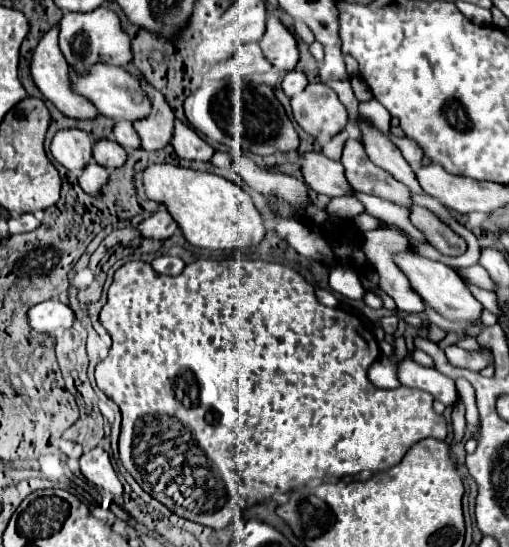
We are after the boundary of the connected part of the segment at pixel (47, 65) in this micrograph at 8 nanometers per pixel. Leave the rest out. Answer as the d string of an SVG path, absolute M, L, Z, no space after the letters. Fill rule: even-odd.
M53 27L49 33L43 35L43 39L39 41L35 53L33 53L33 61L31 61L31 75L35 85L41 89L41 93L67 117L71 119L83 119L83 121L93 121L99 111L93 107L93 103L89 99L83 99L83 95L75 95L75 91L71 91L71 83L67 83L67 63L59 51L59 43L57 43L57 33L59 29Z

